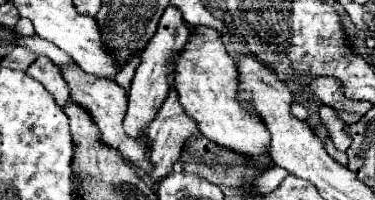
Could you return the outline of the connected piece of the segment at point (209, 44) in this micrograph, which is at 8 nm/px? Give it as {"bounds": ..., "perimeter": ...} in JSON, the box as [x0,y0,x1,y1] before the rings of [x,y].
{"bounds":[172,26,268,160],"perimeter":[[[196,26],[172,66],[178,100],[204,136],[210,136],[216,144],[226,144],[226,148],[252,156],[254,160],[268,158],[268,128],[260,126],[256,116],[248,116],[248,112],[240,108],[236,100],[236,62],[226,52],[218,30]]]}

